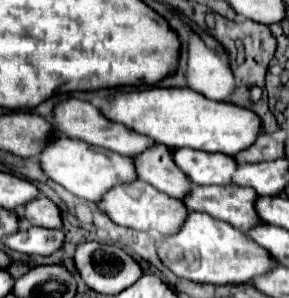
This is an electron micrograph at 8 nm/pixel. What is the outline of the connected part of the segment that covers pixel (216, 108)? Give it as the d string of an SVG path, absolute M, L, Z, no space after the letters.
M147 88L117 94L117 98L111 102L111 110L105 112L105 116L139 134L153 138L159 144L165 144L171 150L187 146L231 156L249 148L257 140L261 130L261 120L255 112L239 108L231 102L209 100L191 88Z

